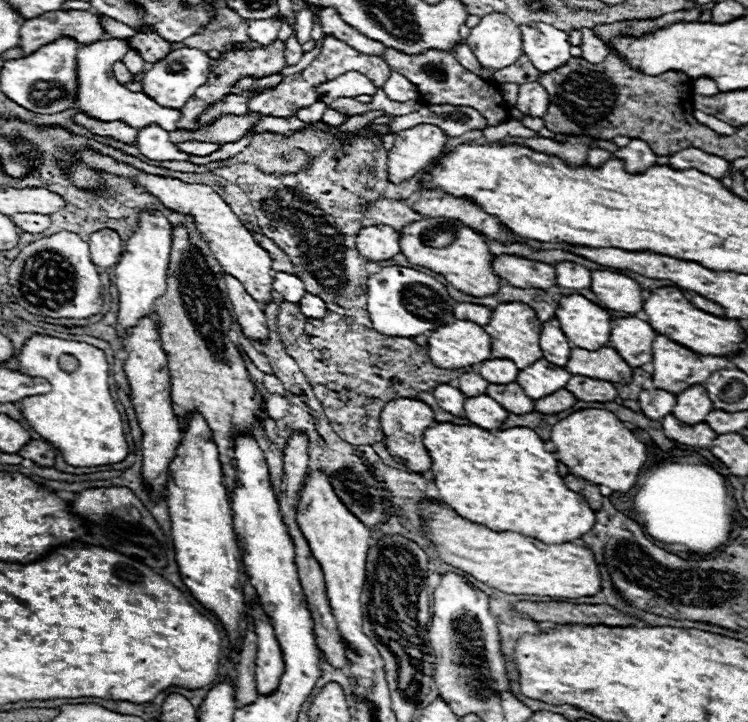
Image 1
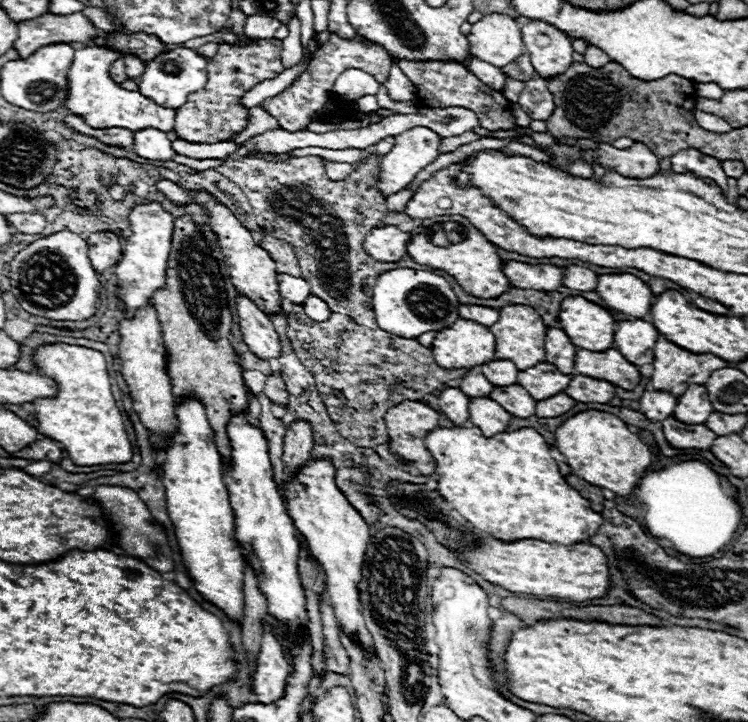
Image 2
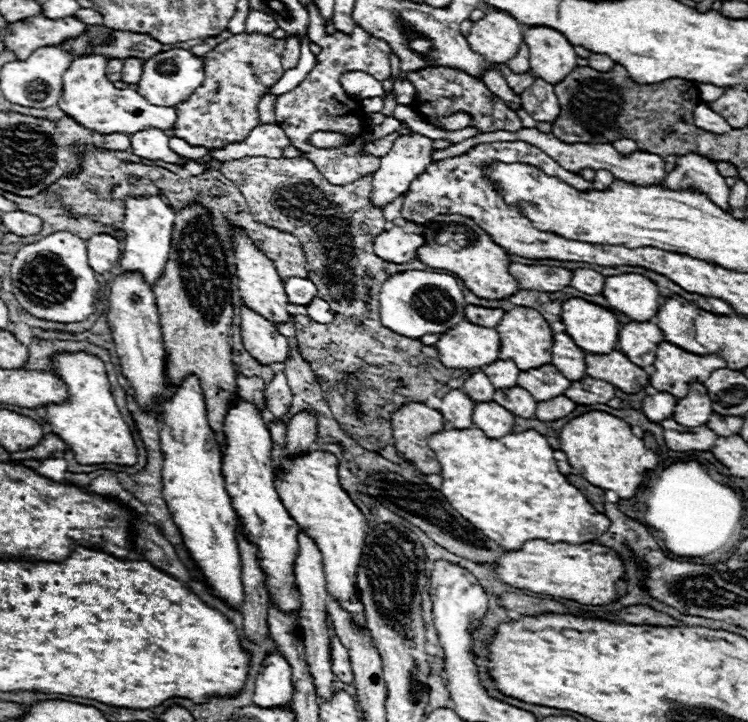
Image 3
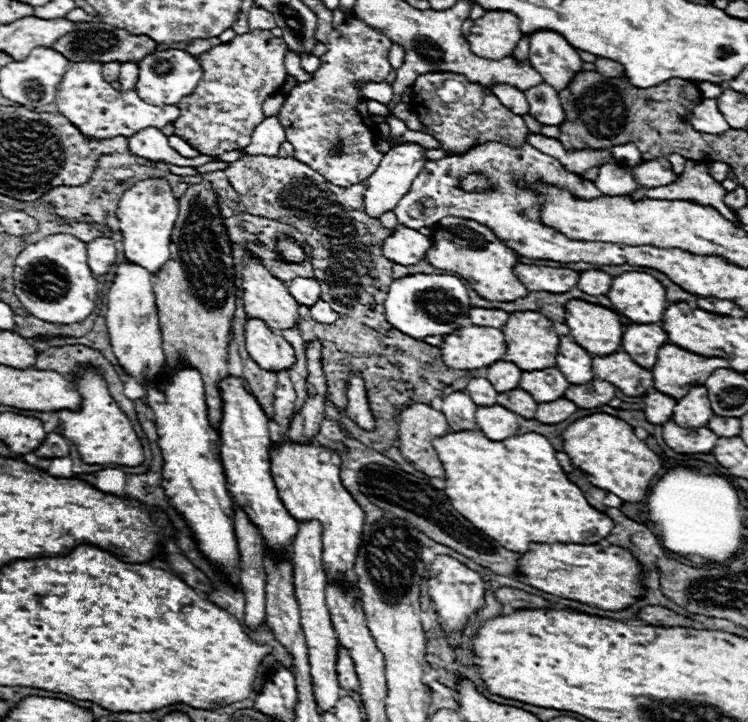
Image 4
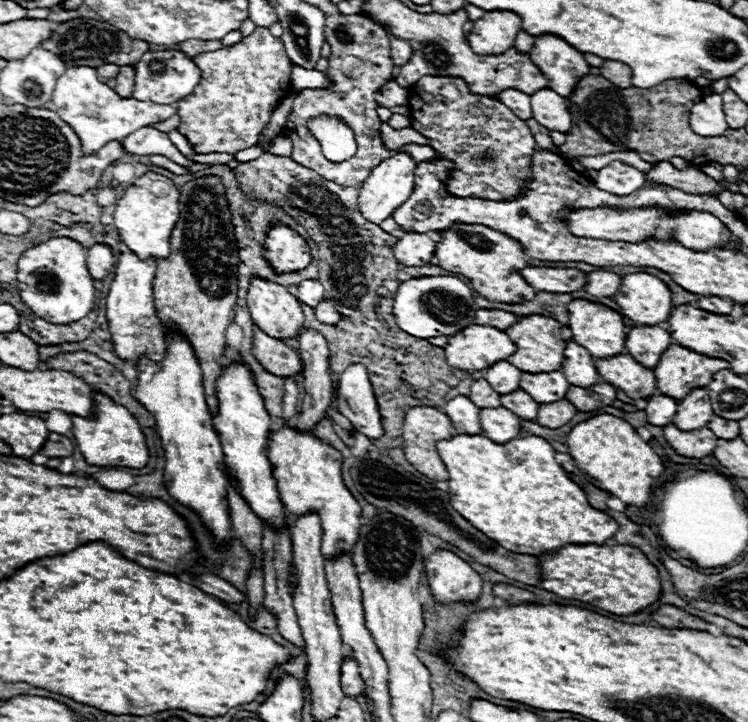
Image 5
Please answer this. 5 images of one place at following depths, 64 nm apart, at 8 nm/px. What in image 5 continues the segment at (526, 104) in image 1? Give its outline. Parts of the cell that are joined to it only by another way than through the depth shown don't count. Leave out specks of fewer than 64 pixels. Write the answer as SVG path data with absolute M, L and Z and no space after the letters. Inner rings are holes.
M550 88L538 90L536 94L530 96L532 104L532 114L538 124L542 124L548 130L556 130L566 134L572 128L572 116L566 100L556 94Z

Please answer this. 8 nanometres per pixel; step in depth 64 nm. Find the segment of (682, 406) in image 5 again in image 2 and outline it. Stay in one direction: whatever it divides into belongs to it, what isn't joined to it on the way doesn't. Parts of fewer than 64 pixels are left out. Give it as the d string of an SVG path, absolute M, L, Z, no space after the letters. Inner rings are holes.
M690 384L690 388L678 398L678 404L674 408L674 418L682 424L696 426L704 424L710 412L714 412L714 408L706 396L706 388L700 384Z

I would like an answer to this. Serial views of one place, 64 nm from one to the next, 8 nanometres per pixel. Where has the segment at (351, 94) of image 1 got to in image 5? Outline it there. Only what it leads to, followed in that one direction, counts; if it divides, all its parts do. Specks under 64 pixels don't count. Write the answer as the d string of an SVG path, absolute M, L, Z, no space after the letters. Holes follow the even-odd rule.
M394 80L388 82L386 86L382 86L378 92L376 92L376 102L380 106L386 106L386 108L394 108L394 106L406 106L408 104L408 90L406 88L400 88Z

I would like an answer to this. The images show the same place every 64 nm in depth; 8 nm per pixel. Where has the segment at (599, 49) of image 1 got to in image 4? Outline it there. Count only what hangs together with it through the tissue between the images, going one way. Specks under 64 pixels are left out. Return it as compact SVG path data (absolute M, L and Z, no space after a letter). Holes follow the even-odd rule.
M598 58L596 60L596 70L606 76L606 78L626 78L626 72L622 68L622 64L608 60L608 58Z

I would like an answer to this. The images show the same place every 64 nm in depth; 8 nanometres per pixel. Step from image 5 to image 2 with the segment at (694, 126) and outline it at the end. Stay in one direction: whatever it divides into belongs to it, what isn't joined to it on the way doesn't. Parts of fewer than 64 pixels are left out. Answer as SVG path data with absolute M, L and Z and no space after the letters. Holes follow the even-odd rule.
M696 110L694 112L694 118L696 118L696 122L700 124L700 127L717 133L727 133L732 130L732 126L726 122L726 120L722 120L720 116L714 116L714 114L708 114L708 112L702 112L702 110Z

